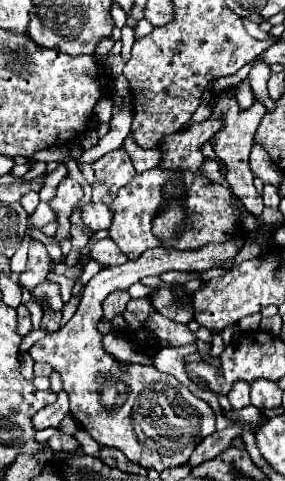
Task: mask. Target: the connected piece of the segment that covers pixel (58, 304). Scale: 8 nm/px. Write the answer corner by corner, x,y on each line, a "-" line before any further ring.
52,281
40,283
40,285
32,291
32,295
34,295
36,301
40,301
42,297
46,297
46,299
50,301
50,307
52,307
52,309
58,309
58,311
62,311
62,307
65,305
65,303
62,303
62,299
60,299
60,285
58,285
58,283
52,283

